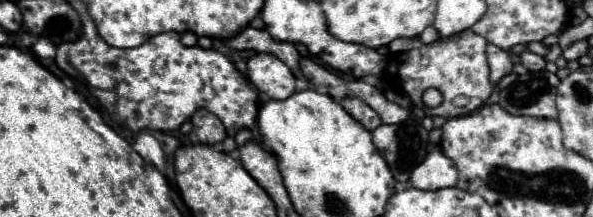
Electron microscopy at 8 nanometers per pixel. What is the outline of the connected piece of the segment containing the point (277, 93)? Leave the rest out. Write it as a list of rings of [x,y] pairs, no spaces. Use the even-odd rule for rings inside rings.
[[[253,55],[247,63],[251,83],[271,99],[287,99],[295,93],[295,77],[289,67],[273,55]]]

